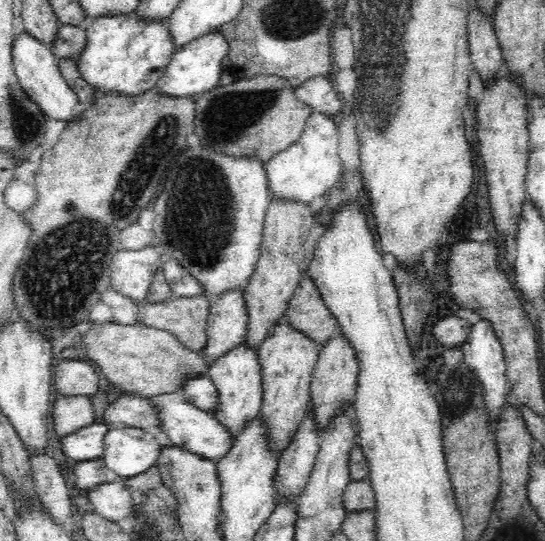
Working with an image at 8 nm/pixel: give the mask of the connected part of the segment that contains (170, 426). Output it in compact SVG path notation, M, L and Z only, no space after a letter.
M184 390L172 394L162 394L152 397L152 403L156 405L156 411L160 413L160 429L167 434L174 446L178 446L217 463L230 452L234 446L234 437L230 433L230 427L224 425L212 412L199 409L197 406L186 402Z

